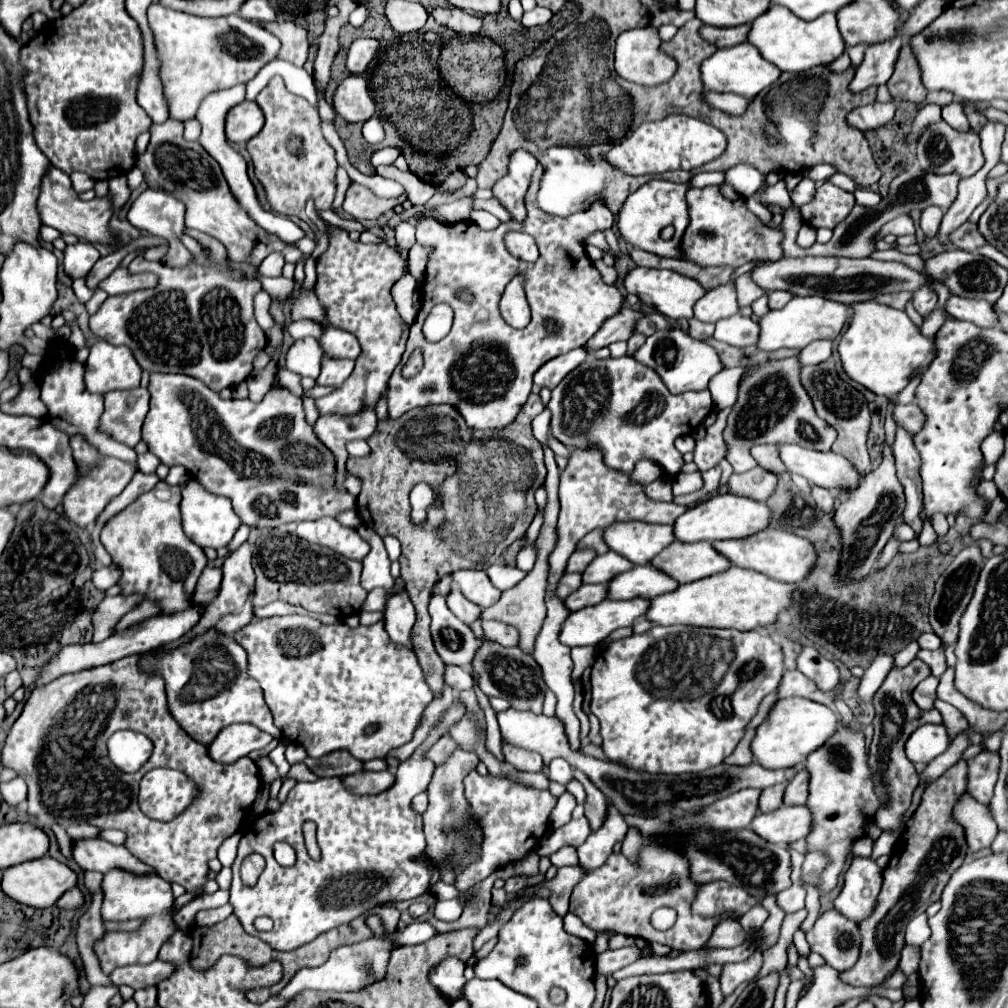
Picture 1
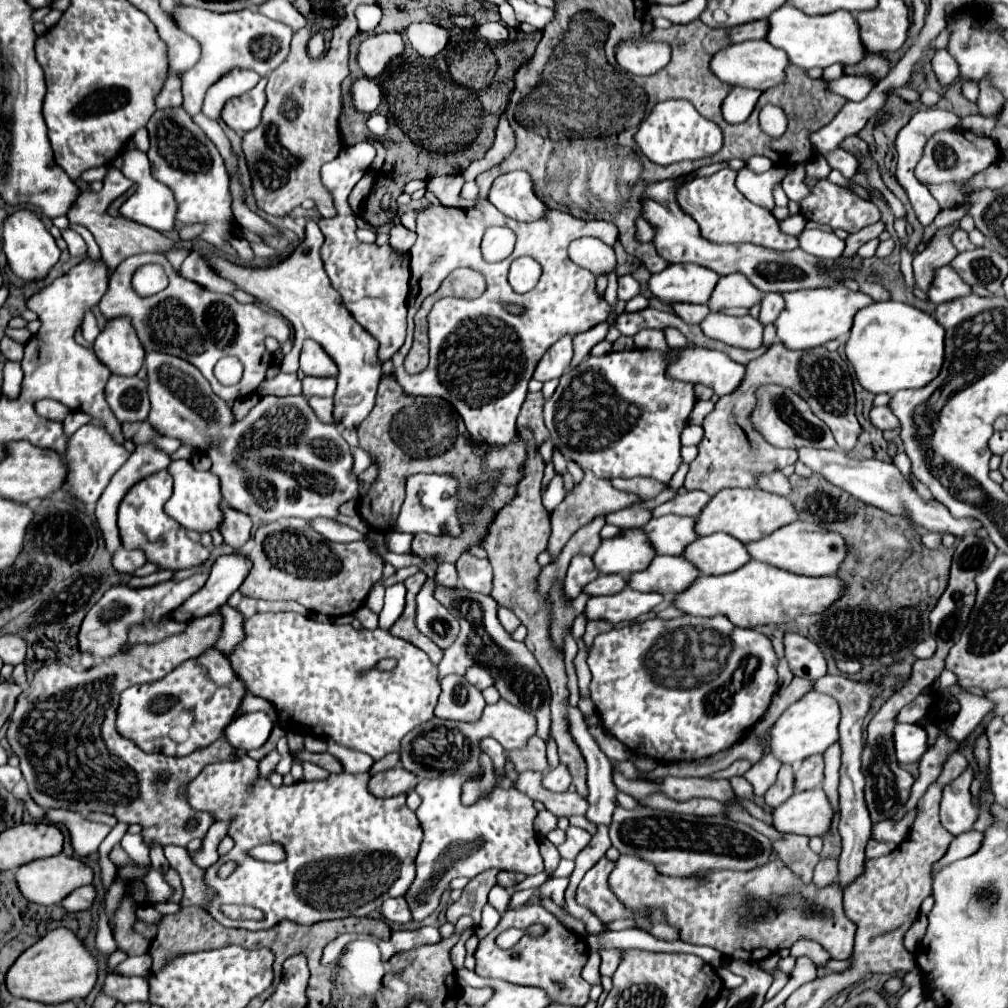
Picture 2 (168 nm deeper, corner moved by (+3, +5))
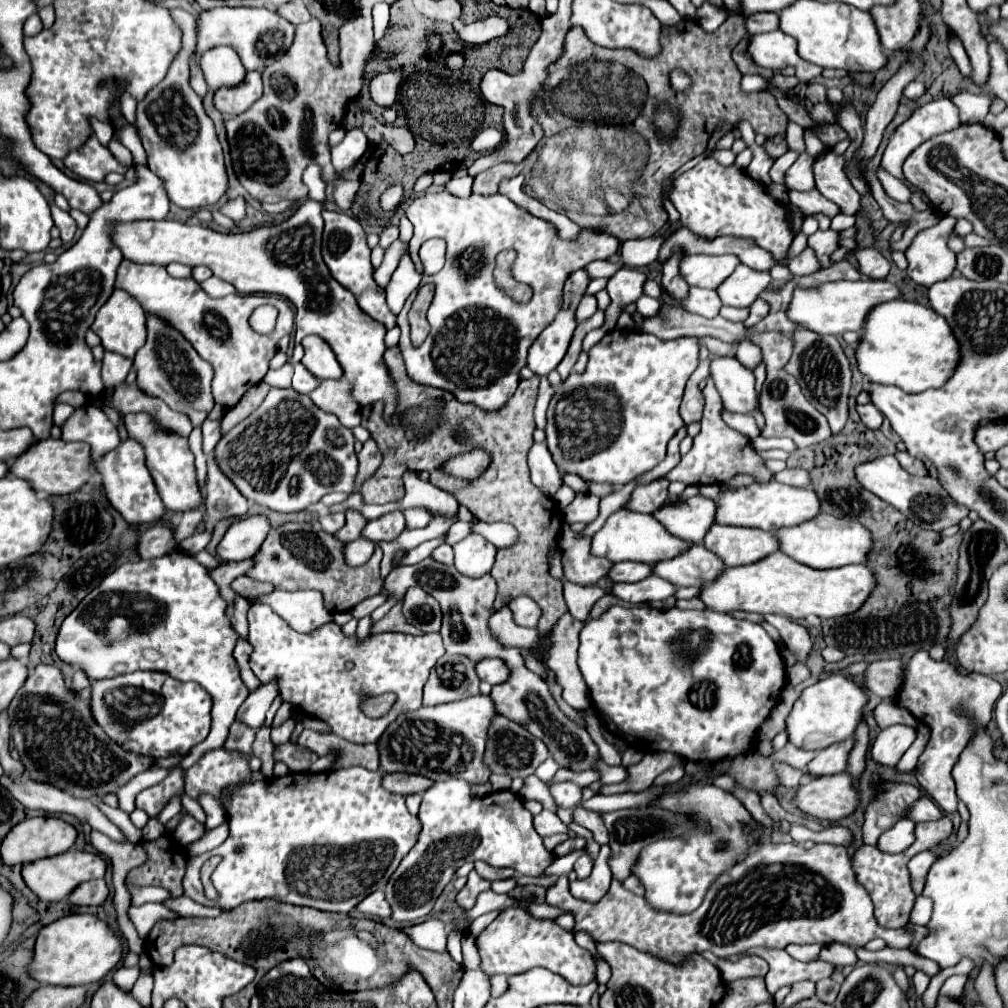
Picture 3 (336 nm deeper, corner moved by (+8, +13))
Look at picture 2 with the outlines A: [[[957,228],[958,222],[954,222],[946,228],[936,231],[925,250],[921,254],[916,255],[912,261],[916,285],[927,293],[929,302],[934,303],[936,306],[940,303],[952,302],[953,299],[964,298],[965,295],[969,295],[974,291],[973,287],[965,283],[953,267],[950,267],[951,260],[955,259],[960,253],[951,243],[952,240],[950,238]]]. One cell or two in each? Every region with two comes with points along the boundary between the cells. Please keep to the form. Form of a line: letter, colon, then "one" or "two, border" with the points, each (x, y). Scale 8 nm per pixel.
A: two, border (949, 264), (941, 265), (934, 271), (931, 282), (925, 289), (926, 291)

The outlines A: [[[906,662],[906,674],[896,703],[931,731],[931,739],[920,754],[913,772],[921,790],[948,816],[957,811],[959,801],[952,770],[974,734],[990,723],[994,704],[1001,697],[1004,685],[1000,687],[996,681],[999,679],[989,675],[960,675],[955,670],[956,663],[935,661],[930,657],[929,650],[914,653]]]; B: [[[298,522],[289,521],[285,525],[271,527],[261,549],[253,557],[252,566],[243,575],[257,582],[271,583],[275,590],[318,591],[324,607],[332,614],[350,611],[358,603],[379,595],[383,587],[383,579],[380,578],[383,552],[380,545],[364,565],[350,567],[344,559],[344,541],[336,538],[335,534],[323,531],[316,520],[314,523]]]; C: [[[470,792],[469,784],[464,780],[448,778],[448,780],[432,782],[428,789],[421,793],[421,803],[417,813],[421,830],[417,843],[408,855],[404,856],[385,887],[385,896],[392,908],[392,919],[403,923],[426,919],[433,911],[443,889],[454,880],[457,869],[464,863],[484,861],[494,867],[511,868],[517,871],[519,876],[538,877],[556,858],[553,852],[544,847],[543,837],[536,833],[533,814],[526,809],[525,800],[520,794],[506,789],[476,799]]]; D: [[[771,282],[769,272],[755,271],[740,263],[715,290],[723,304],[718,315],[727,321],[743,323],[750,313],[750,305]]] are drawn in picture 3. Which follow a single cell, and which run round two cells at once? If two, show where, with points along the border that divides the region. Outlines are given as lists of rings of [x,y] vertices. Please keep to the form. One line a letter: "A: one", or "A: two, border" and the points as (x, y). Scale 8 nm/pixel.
A: one
B: one
C: one
D: two, border (723, 305), (747, 306), (749, 308)

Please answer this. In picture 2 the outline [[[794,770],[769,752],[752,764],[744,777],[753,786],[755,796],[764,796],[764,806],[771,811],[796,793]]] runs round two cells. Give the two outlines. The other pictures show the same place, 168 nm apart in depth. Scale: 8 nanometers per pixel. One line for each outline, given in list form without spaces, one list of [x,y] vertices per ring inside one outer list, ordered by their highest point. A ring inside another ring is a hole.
[[[769,752],[745,772],[744,777],[753,786],[755,796],[765,796],[765,792],[776,781],[781,764],[780,759]]]
[[[781,764],[776,781],[772,783],[764,796],[764,806],[770,811],[785,803],[796,793],[794,770],[795,767],[792,765]]]

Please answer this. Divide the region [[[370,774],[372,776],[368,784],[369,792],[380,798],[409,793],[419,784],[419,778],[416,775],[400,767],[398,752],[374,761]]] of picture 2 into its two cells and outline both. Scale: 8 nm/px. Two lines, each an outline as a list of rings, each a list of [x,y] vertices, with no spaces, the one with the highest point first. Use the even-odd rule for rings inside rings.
[[[394,752],[389,755],[386,755],[382,759],[374,761],[373,766],[371,766],[370,769],[370,774],[387,771],[391,768],[397,768],[398,766],[400,766],[400,756],[398,752]]]
[[[398,766],[372,774],[368,789],[376,797],[390,798],[401,793],[409,793],[409,791],[415,790],[418,784],[419,778],[416,775]]]

